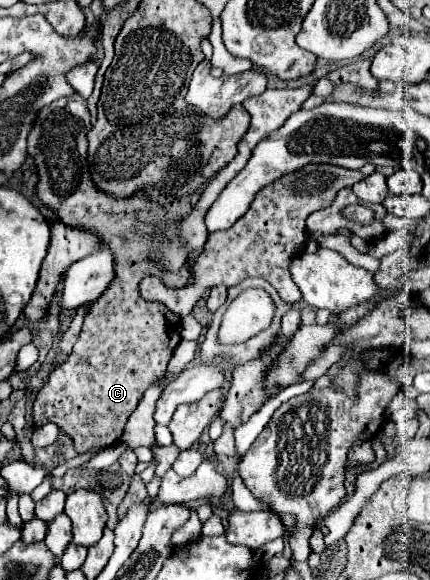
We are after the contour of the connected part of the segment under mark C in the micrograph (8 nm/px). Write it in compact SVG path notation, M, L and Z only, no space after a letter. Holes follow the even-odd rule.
M72 95L42 109L28 137L28 155L36 161L40 175L36 189L40 203L52 209L66 225L98 233L104 239L102 249L110 249L116 255L116 277L112 285L90 305L70 357L50 373L50 379L32 405L34 427L38 429L48 421L56 423L72 437L78 453L108 449L120 441L130 413L138 407L144 391L166 373L168 361L180 343L180 321L162 303L146 301L140 295L140 279L157 274L164 285L182 288L190 278L188 261L184 261L178 273L170 273L162 272L162 265L152 259L158 247L169 242L162 225L178 225L188 217L192 211L190 201L180 199L163 207L148 201L144 193L128 199L114 199L112 195L98 191L88 173L88 131L90 113L86 101L80 95ZM140 217L144 223L154 225L152 233L136 231Z

